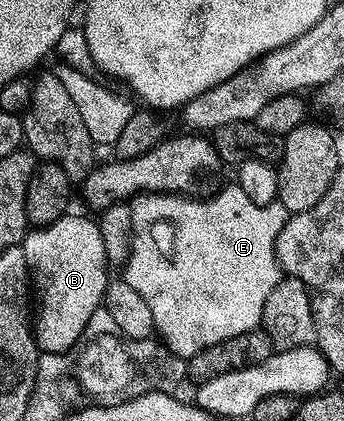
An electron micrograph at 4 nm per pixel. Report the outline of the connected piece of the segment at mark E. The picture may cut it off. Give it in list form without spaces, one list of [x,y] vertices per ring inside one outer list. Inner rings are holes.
[[[239,187],[225,189],[215,192],[205,199],[191,199],[165,193],[147,193],[133,198],[130,205],[134,232],[130,246],[130,259],[124,266],[124,272],[126,272],[124,279],[147,301],[148,307],[152,310],[152,319],[157,336],[162,344],[174,355],[185,359],[195,357],[197,353],[213,345],[221,345],[224,339],[232,339],[232,335],[244,335],[244,331],[259,328],[262,324],[264,303],[268,299],[268,295],[272,295],[272,287],[276,287],[276,283],[280,279],[278,260],[274,255],[274,244],[288,216],[285,207],[278,200],[272,201],[266,206],[257,206]]]

